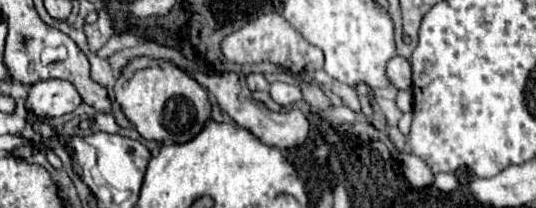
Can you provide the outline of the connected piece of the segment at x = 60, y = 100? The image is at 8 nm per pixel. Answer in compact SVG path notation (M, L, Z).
M43 80L31 86L27 108L41 118L55 118L73 112L81 104L77 88L67 80Z

